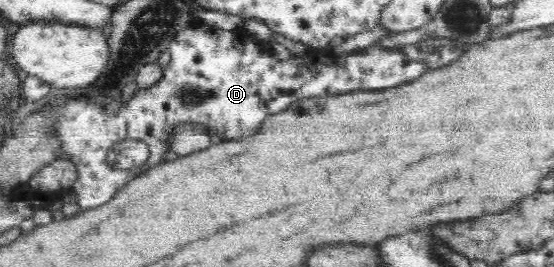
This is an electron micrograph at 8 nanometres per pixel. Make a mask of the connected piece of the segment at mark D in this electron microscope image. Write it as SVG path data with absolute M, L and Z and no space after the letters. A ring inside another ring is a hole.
M197 22L192 23L189 27L181 29L179 32L176 32L176 35L172 38L170 45L167 49L166 55L166 64L163 67L163 76L160 78L160 81L157 81L153 86L136 90L134 94L132 94L132 98L128 98L126 102L122 100L122 92L118 93L118 96L108 98L108 100L97 100L97 98L90 98L86 96L78 96L76 98L68 98L66 100L56 100L53 105L48 104L45 107L40 108L40 113L44 113L44 131L46 131L46 135L48 137L52 137L52 139L56 139L56 143L61 146L61 153L66 154L70 161L77 166L78 178L76 182L73 184L72 192L76 195L78 210L86 211L90 210L90 208L96 208L96 206L102 206L102 204L106 204L106 202L110 202L112 198L114 198L114 194L118 192L118 188L122 188L126 182L130 182L134 180L137 176L140 176L146 170L150 170L150 168L154 168L156 166L160 166L160 164L164 164L166 162L166 154L172 151L172 147L170 147L170 139L172 135L175 133L175 130L180 126L192 126L199 127L207 130L210 134L216 134L221 139L226 141L231 141L234 139L239 139L242 136L251 135L257 133L259 131L260 125L263 123L263 120L267 118L268 115L274 114L276 112L280 112L282 110L286 110L292 103L295 103L297 100L306 99L316 96L333 96L333 95L342 95L345 93L352 93L355 91L372 91L372 90L381 90L388 89L391 87L399 86L403 83L411 82L416 78L422 76L422 73L425 73L429 70L428 66L424 64L424 62L416 62L416 60L410 60L409 56L400 50L400 49L388 49L387 47L382 47L380 42L376 42L362 49L358 49L353 51L352 53L346 53L338 56L331 56L324 49L308 49L304 56L293 56L290 58L286 58L286 60L280 60L280 56L272 56L272 48L268 45L262 45L258 43L256 40L253 40L247 37L242 29L237 29L235 31L230 31L227 29L218 29L210 26L206 26L204 24L199 24ZM124 139L138 139L142 142L146 143L149 149L149 158L148 161L138 167L130 168L127 171L116 170L106 166L106 156L108 150L111 148L115 142L124 140Z

